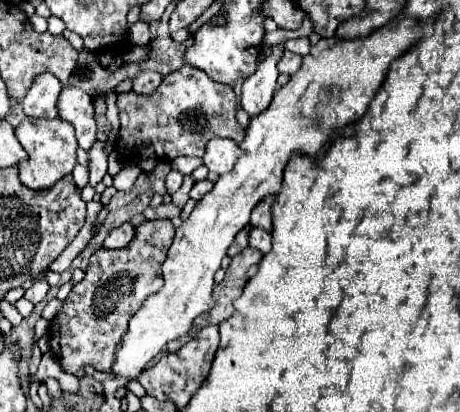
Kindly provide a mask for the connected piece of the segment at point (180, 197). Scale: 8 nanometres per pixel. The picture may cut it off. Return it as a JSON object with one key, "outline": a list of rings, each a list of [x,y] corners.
{"outline":[[[184,176],[184,182],[182,182],[182,186],[180,186],[180,190],[172,196],[172,204],[176,204],[176,206],[184,206],[186,202],[188,202],[188,192],[190,192],[190,188],[194,186],[194,180],[190,178],[190,176]]]}

